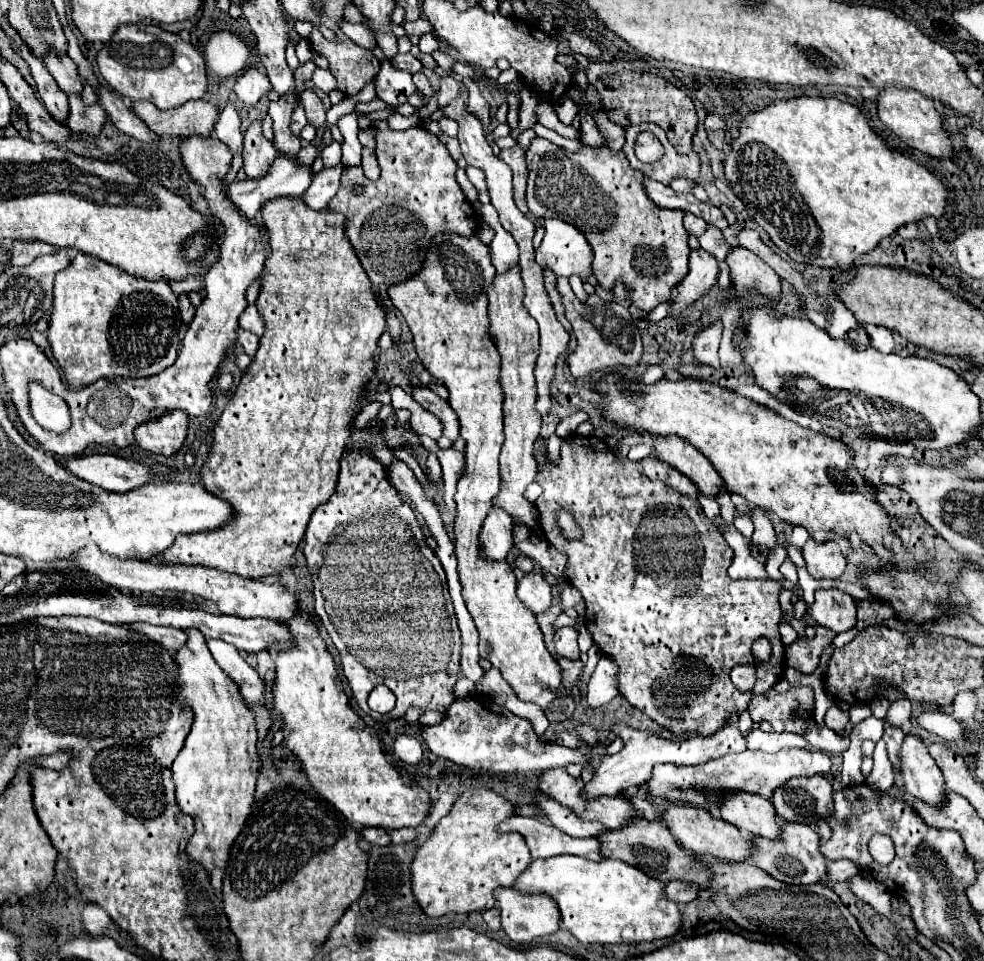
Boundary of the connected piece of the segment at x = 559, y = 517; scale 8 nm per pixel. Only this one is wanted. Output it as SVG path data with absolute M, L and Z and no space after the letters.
M566 508L558 510L558 514L556 514L556 524L558 524L558 528L560 528L560 534L562 534L568 542L582 538L582 528L580 528L580 524L576 522L576 518L574 518L574 514L572 514L570 510L566 510Z

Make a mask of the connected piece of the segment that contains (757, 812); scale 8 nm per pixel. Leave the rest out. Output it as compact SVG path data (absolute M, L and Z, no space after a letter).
M734 794L734 798L726 798L726 802L722 802L720 812L722 820L740 830L768 840L782 838L782 822L776 816L774 804L766 798L754 798L754 794Z

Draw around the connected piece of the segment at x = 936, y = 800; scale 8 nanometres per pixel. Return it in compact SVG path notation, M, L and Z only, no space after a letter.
M908 734L904 738L900 750L900 762L906 792L936 808L946 802L944 774L936 766L934 758L928 754L928 748L922 744L918 736Z

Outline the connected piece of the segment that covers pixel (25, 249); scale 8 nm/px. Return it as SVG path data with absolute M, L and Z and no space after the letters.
M16 240L12 262L16 266L26 266L40 254L56 254L56 252L58 252L56 246L40 242L40 240Z

